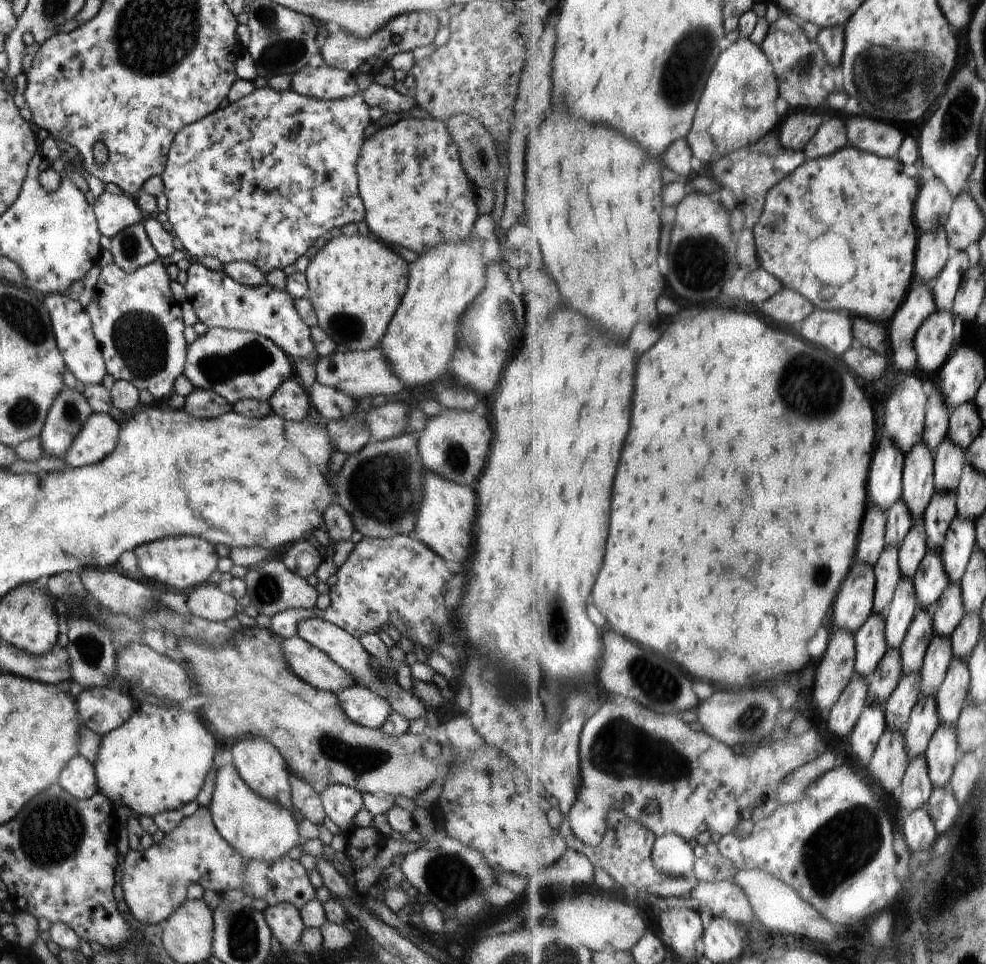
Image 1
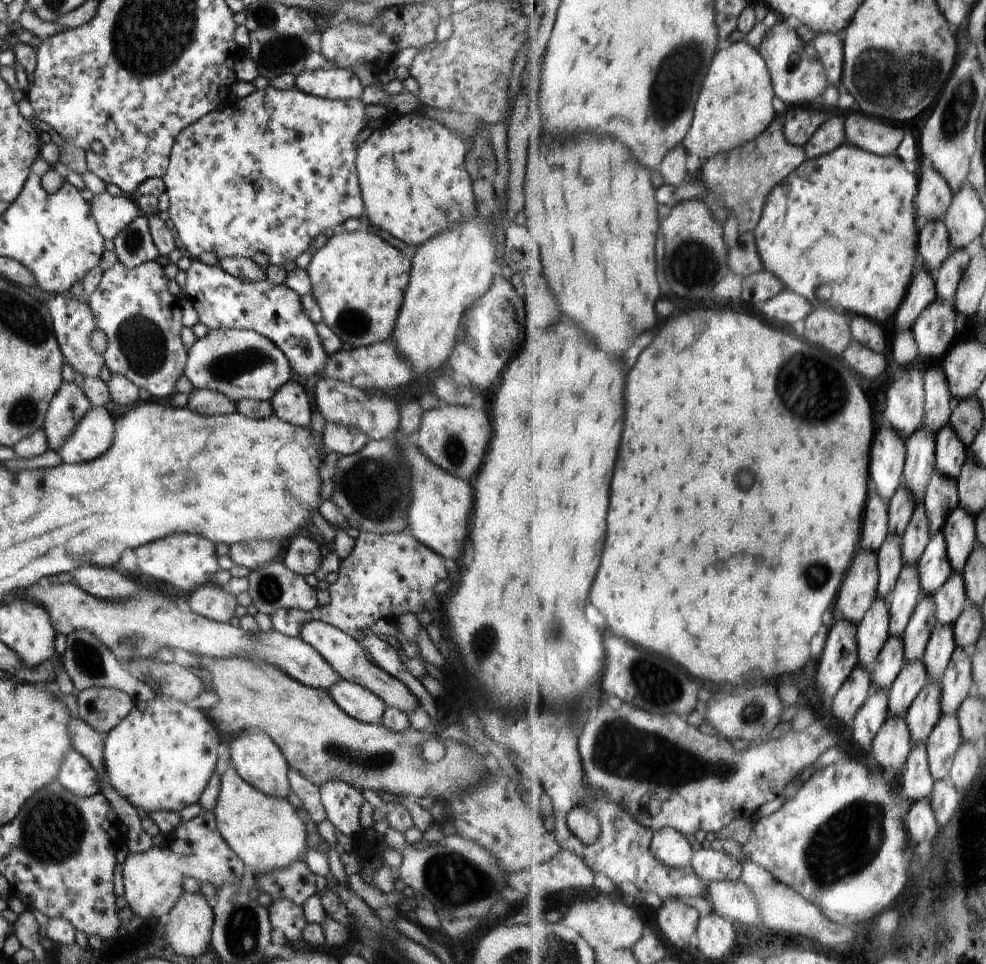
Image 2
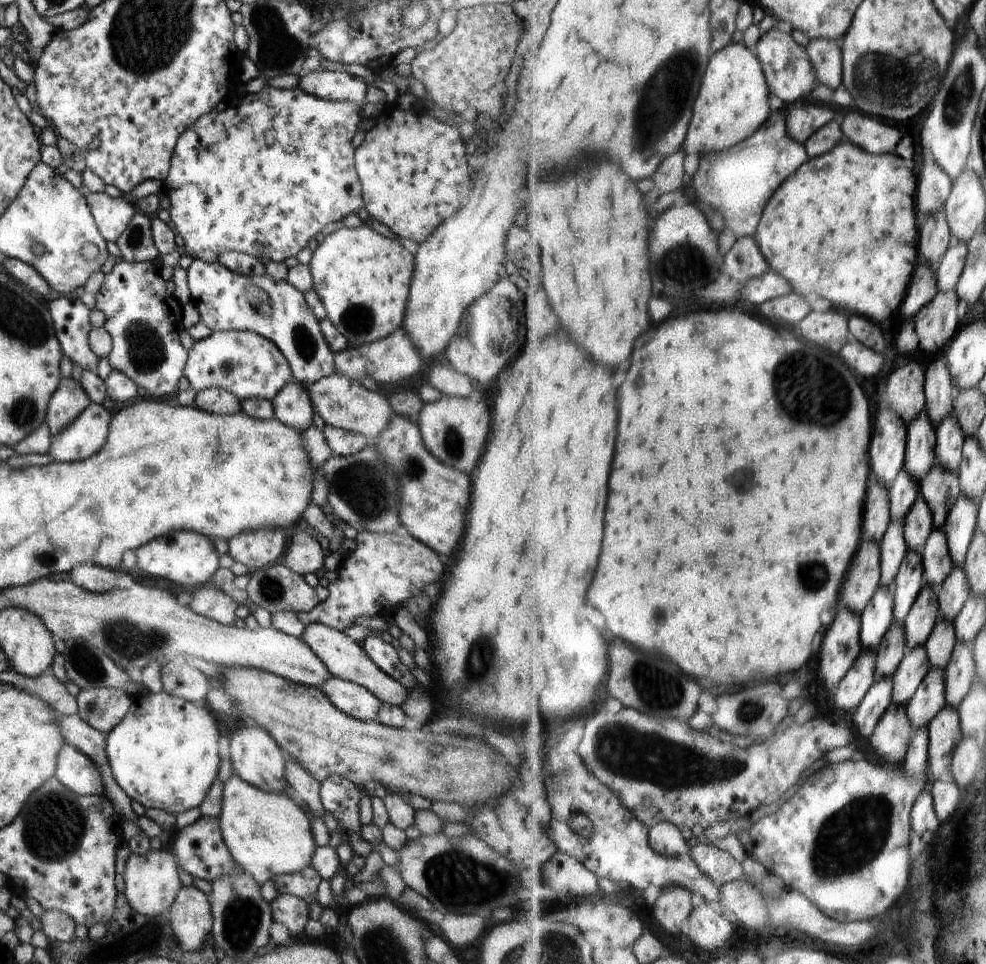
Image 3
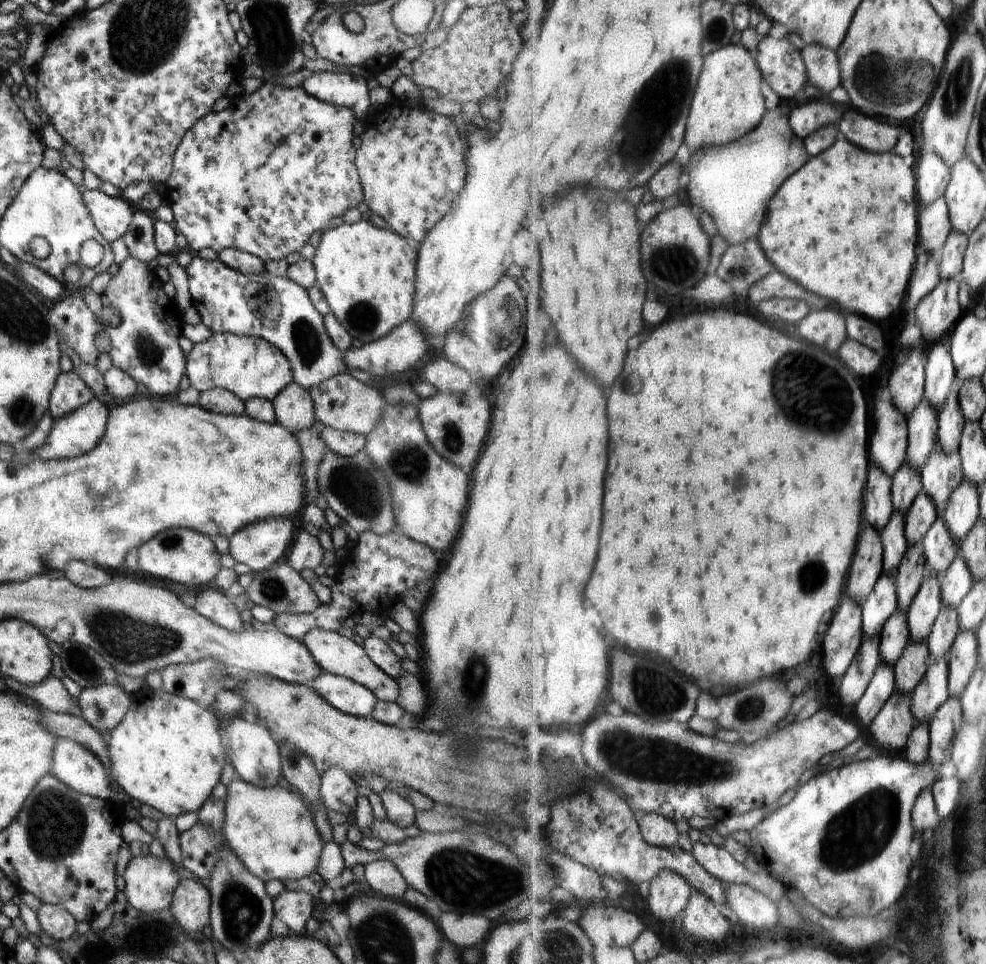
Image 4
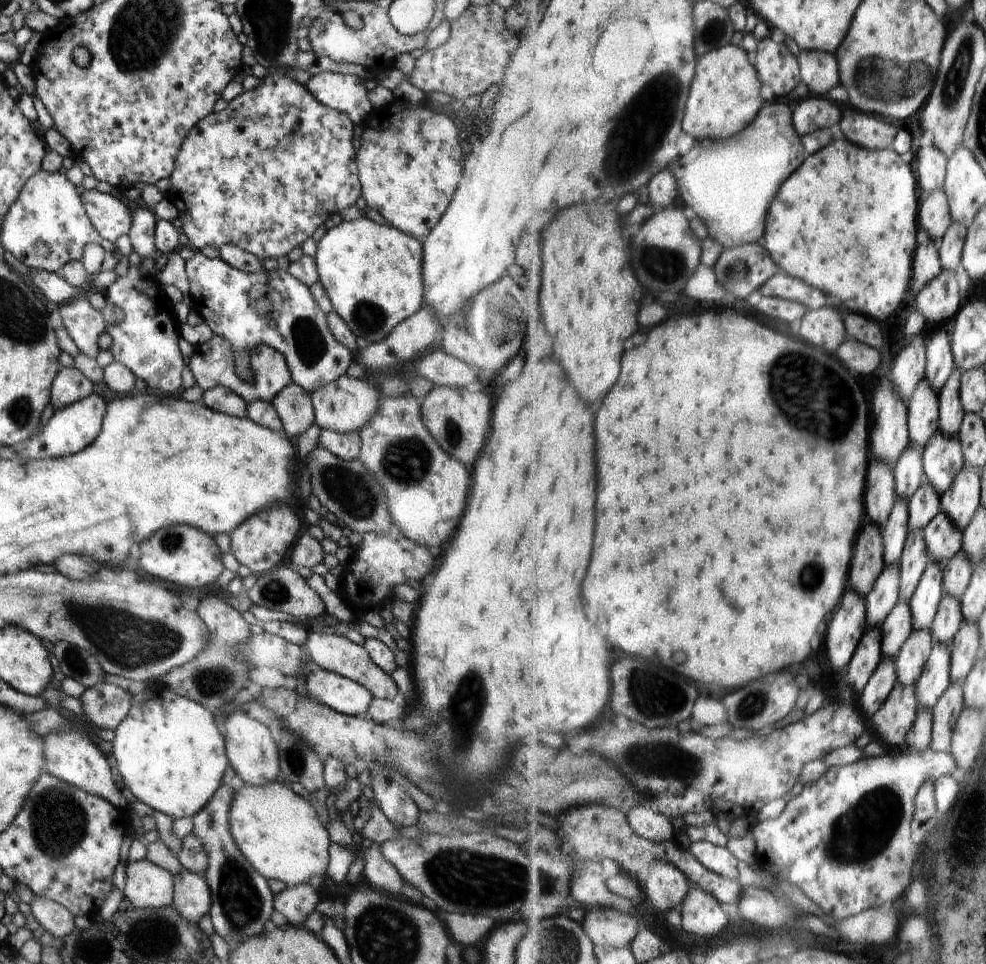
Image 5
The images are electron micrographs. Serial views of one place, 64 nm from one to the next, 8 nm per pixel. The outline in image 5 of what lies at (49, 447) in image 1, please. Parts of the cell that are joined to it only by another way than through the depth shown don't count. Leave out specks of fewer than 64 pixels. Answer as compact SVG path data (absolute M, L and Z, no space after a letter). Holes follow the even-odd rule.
M65 368L54 376L51 387L51 403L54 411L66 408L94 393L94 384L76 368Z

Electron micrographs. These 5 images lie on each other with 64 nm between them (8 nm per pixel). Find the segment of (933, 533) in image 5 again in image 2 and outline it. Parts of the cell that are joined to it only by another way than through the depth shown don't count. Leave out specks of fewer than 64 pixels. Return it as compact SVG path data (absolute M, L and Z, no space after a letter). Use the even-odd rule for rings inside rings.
M943 533L932 534L930 545L919 564L923 592L936 595L936 590L944 588L944 584L955 572L948 556L948 542Z

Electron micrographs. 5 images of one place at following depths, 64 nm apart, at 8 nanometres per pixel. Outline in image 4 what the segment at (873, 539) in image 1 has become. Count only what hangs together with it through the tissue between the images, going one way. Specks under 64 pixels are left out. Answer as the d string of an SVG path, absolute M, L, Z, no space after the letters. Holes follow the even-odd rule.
M872 460L870 463L870 484L866 493L868 526L883 534L896 510L893 497L893 478Z

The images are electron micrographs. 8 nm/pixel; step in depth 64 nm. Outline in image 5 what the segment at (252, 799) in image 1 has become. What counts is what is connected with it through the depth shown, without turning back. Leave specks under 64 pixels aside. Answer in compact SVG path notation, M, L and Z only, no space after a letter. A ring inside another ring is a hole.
M234 783L233 808L229 810L230 831L240 853L260 876L279 880L286 887L322 883L328 868L330 836L307 795L283 783L263 786Z

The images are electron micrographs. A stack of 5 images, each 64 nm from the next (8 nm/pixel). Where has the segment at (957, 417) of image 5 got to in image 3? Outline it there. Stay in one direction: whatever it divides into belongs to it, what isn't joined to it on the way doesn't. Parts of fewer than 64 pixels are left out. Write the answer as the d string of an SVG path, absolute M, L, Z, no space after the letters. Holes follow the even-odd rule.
M956 414L948 416L942 424L937 426L937 430L939 463L946 466L948 470L960 470L964 457L966 434L964 434Z

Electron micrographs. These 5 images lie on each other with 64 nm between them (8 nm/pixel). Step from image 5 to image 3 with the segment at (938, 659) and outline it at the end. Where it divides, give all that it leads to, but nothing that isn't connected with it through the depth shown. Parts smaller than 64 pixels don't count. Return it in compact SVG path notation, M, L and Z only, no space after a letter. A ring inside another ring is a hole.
M934 667L926 676L907 711L916 728L929 728L934 718L947 708L946 669Z

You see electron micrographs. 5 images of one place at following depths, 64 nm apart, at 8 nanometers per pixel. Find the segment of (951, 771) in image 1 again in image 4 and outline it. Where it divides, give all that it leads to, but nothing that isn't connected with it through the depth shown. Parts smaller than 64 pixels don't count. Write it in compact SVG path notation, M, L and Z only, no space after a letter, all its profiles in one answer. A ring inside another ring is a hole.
M950 697L931 722L931 760L937 767L953 760L954 743L964 725L962 701Z

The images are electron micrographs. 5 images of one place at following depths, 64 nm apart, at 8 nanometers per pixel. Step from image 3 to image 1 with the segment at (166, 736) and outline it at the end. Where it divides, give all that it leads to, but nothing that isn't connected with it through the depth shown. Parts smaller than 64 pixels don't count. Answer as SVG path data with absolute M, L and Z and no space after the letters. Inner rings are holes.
M136 703L128 720L102 737L98 758L93 764L98 791L112 804L130 808L137 815L152 817L165 811L181 811L200 794L206 774L214 764L216 750L216 740L198 711L190 712L180 704L170 707L166 703Z

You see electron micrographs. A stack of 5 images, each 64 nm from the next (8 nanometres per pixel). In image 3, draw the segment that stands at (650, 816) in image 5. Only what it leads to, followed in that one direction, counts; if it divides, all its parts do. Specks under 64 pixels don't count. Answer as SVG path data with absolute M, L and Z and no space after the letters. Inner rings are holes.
M663 822L650 828L651 844L660 854L670 855L670 858L691 854L692 847L684 838L680 827Z

